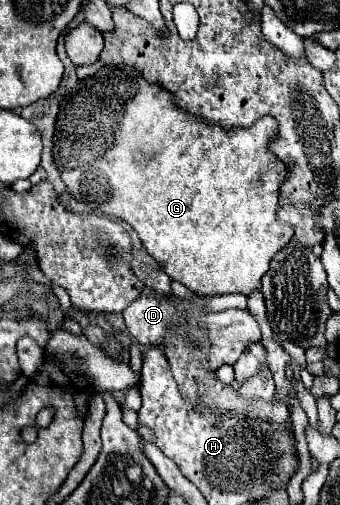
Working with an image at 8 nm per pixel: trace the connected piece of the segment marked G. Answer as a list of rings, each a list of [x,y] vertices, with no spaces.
[[[118,65],[118,67],[102,67],[94,75],[82,79],[60,103],[60,113],[58,113],[58,123],[54,129],[54,163],[60,171],[60,177],[66,185],[66,191],[80,203],[92,203],[94,209],[100,213],[108,215],[110,219],[124,221],[132,225],[132,229],[138,233],[144,249],[156,259],[160,269],[172,279],[182,285],[186,285],[192,293],[196,295],[222,295],[222,293],[242,293],[242,295],[252,295],[260,287],[262,275],[268,271],[272,257],[276,251],[280,251],[290,239],[292,239],[292,229],[288,225],[280,225],[276,219],[276,209],[278,209],[278,189],[286,179],[286,167],[284,163],[268,151],[270,139],[276,135],[276,121],[270,117],[260,119],[254,123],[250,129],[234,129],[234,131],[224,131],[220,127],[208,125],[204,121],[192,119],[192,115],[186,115],[180,111],[172,95],[164,91],[160,85],[152,85],[146,79],[142,79],[132,67],[128,65]]]

